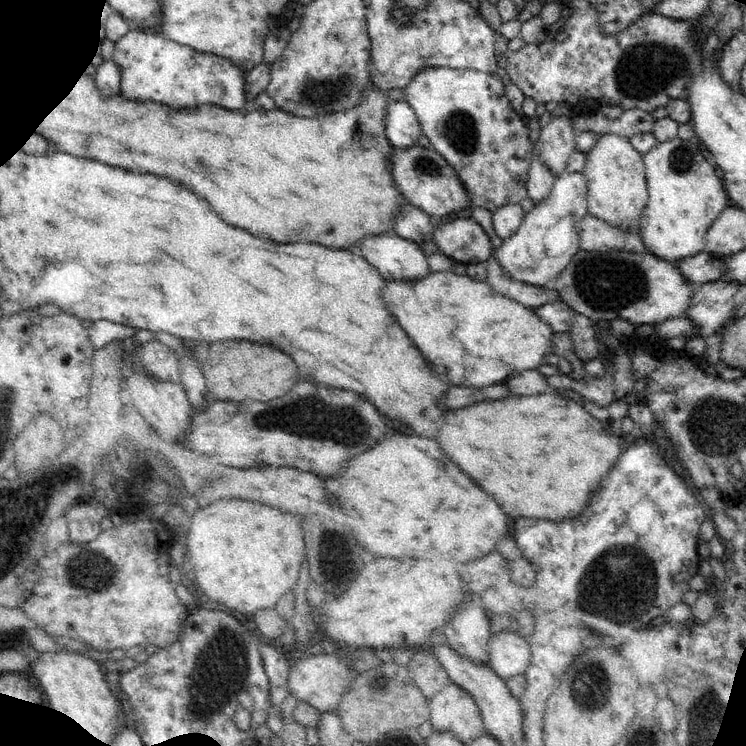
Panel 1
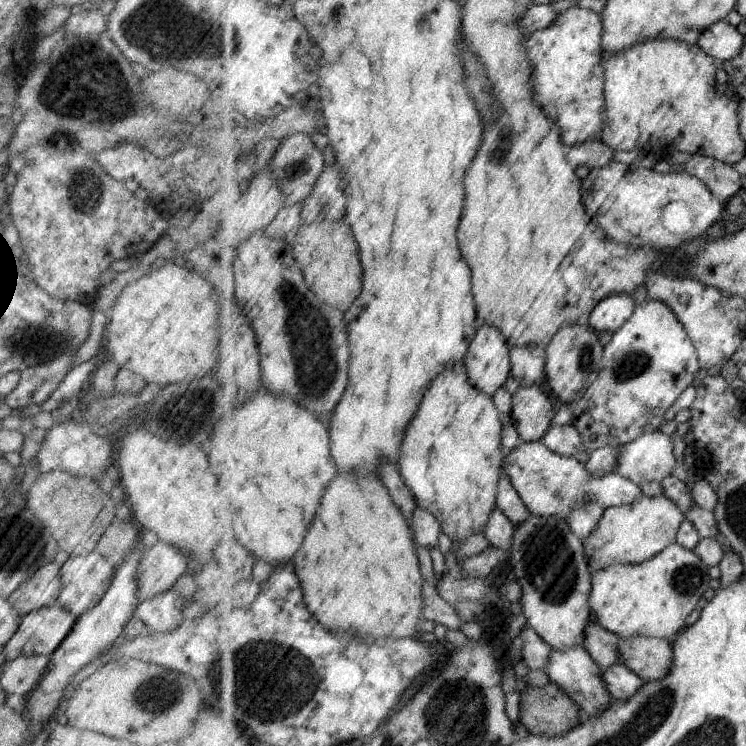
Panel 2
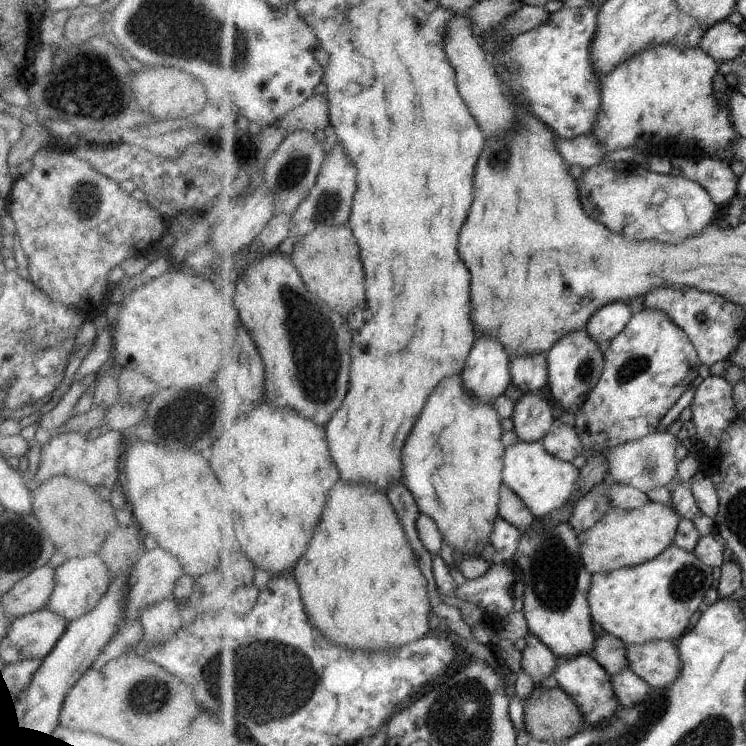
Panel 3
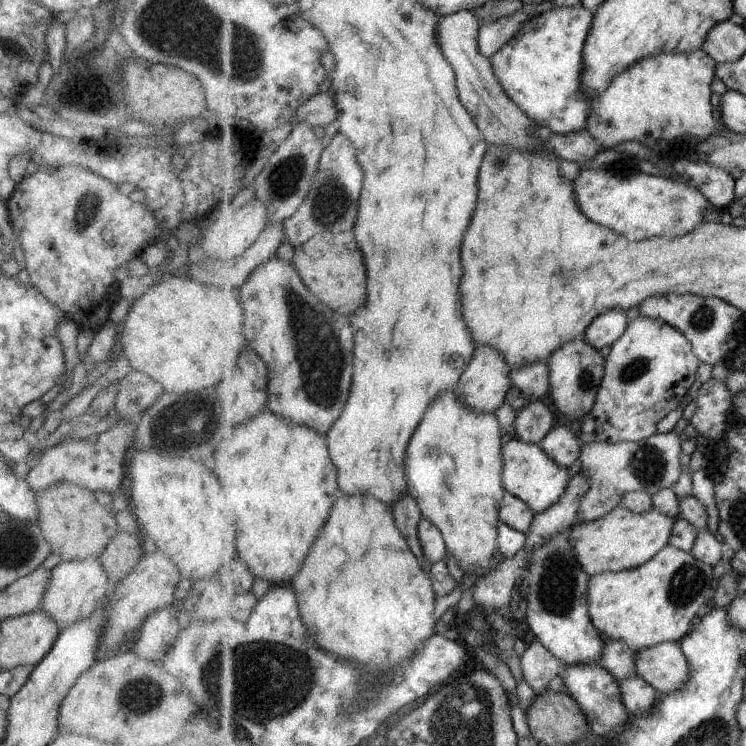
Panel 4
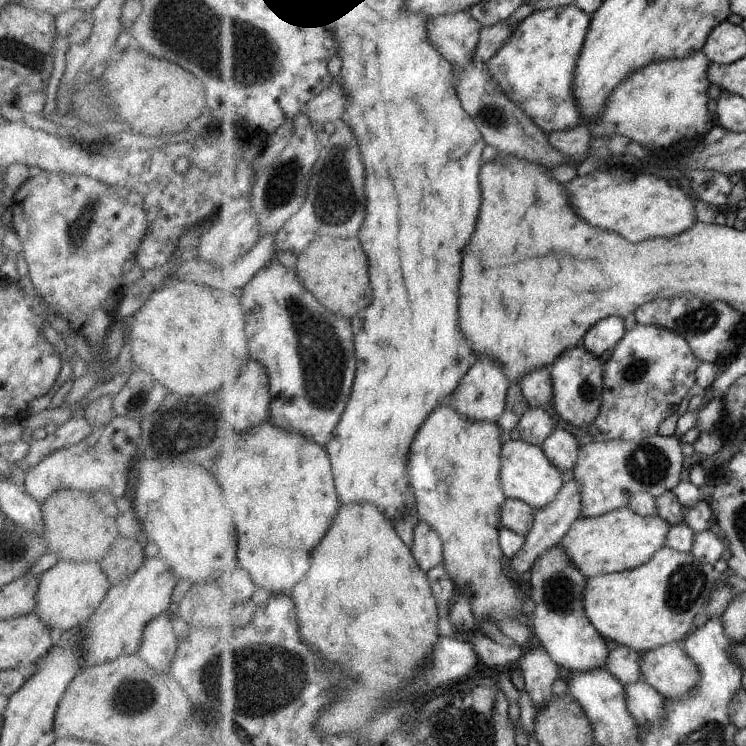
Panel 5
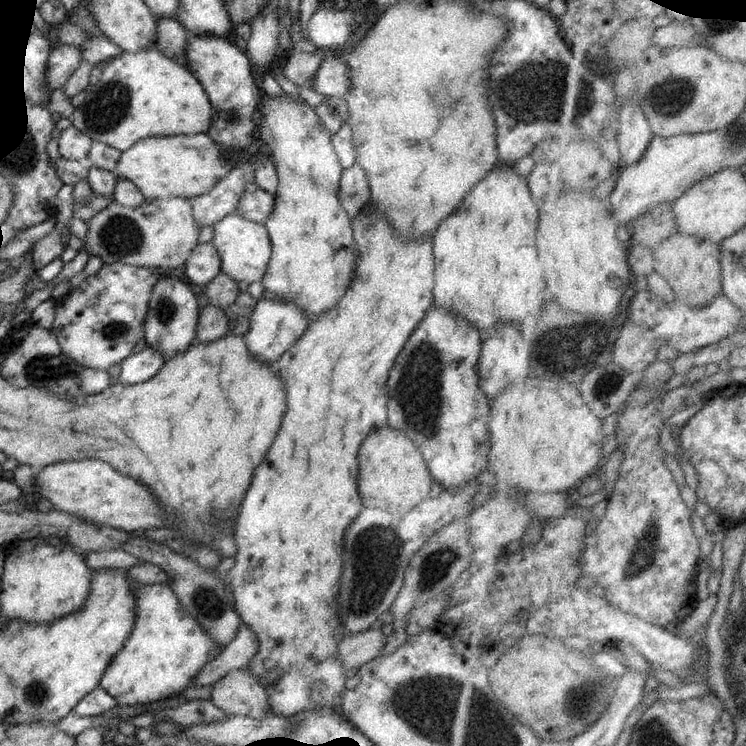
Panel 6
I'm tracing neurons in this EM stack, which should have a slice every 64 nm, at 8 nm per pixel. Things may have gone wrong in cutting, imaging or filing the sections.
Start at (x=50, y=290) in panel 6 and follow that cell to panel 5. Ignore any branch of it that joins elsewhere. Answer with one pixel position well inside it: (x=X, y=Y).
(x=740, y=365)

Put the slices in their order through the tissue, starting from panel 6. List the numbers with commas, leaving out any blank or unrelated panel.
6, 5, 4, 3, 2, 1

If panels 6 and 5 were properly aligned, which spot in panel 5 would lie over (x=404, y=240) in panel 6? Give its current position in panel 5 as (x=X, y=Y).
(x=365, y=509)

